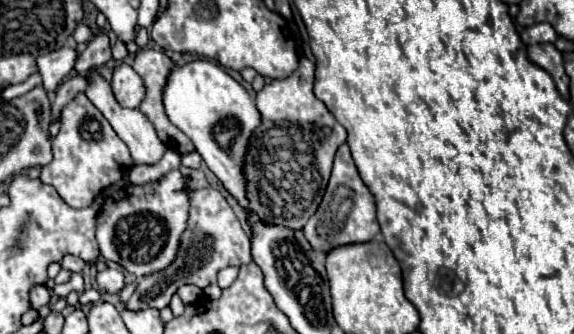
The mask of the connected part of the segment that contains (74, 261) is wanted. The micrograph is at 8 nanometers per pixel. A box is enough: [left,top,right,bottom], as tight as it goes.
[62,255,86,273]

